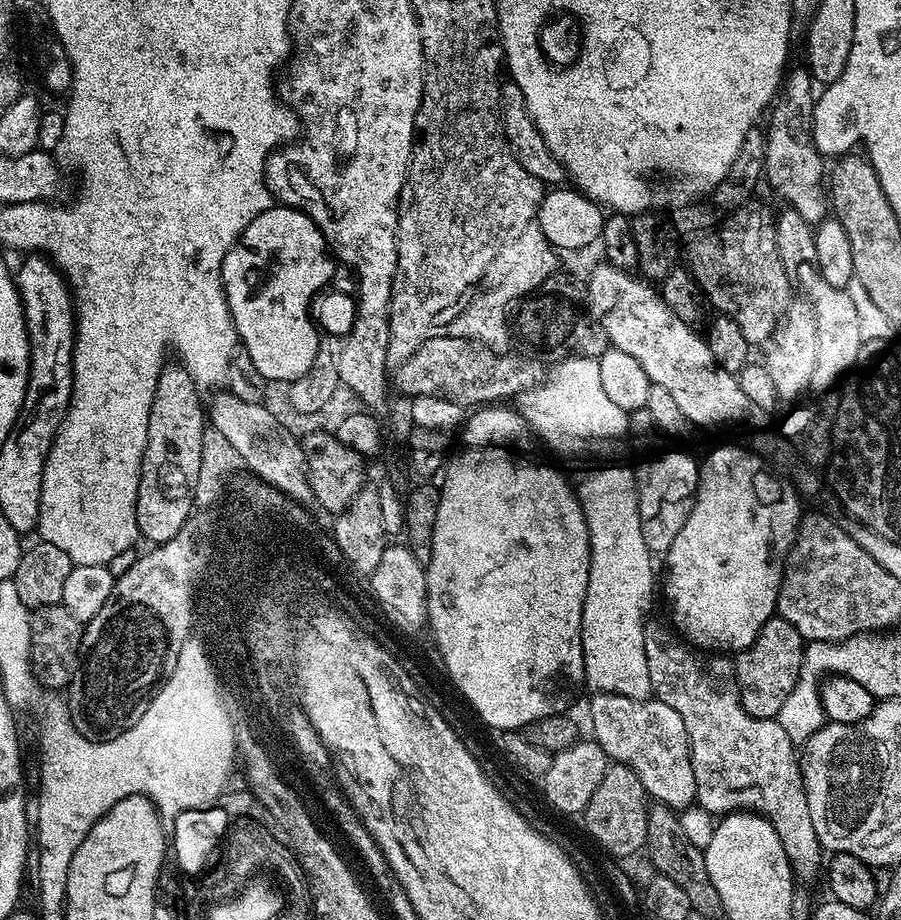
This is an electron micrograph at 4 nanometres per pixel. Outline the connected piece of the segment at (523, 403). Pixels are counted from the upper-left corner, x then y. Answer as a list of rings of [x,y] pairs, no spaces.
[[[570,358],[569,360],[559,361],[555,365],[556,368],[547,373],[544,383],[540,384],[537,388],[531,388],[515,397],[514,407],[519,412],[521,418],[528,423],[529,429],[553,452],[556,456],[561,456],[564,460],[616,460],[620,456],[620,451],[624,448],[624,439],[630,436],[630,416],[629,413],[623,412],[618,408],[618,405],[609,399],[605,391],[602,390],[601,371],[599,369],[599,362],[597,358]]]

